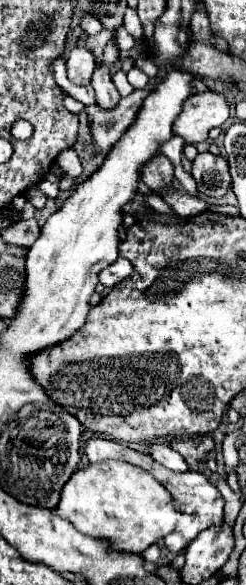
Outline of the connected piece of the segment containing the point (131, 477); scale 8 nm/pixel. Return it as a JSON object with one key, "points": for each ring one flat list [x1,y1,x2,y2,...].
{"points":[[119,460,79,468,63,488,55,512,79,532,107,540,109,546,127,554,141,554,151,544,157,544,171,534,177,522,171,494,149,472]]}

